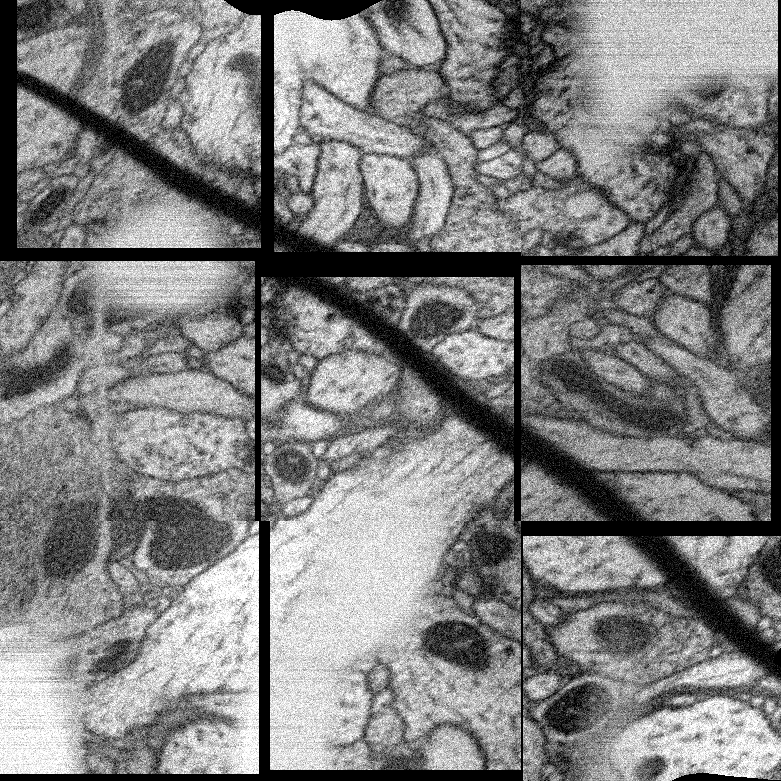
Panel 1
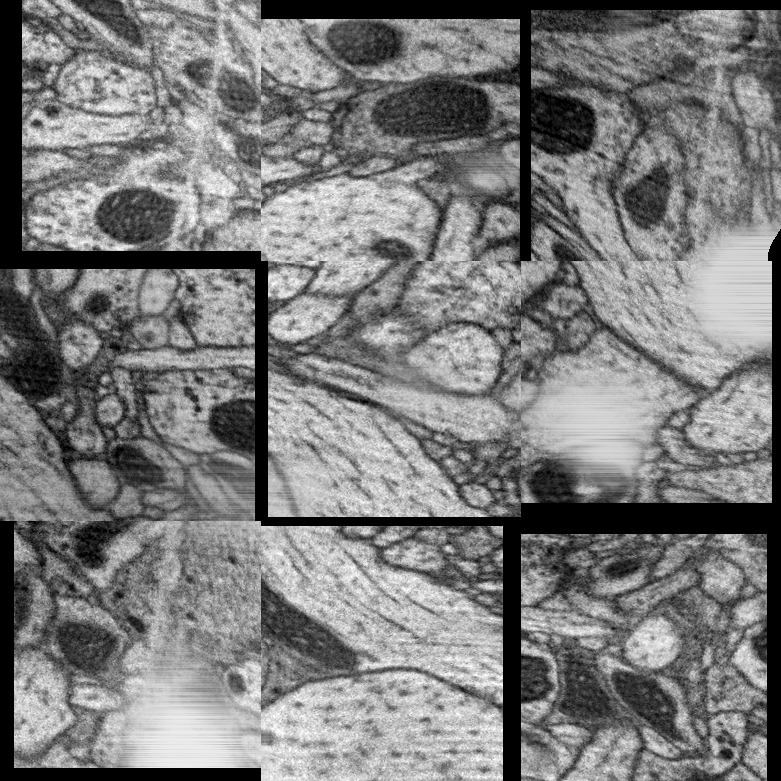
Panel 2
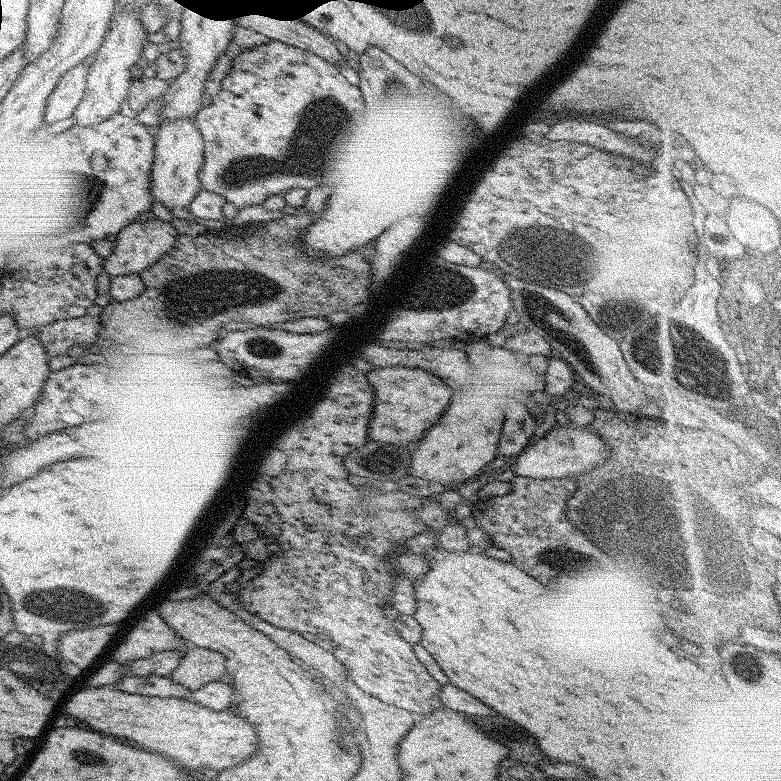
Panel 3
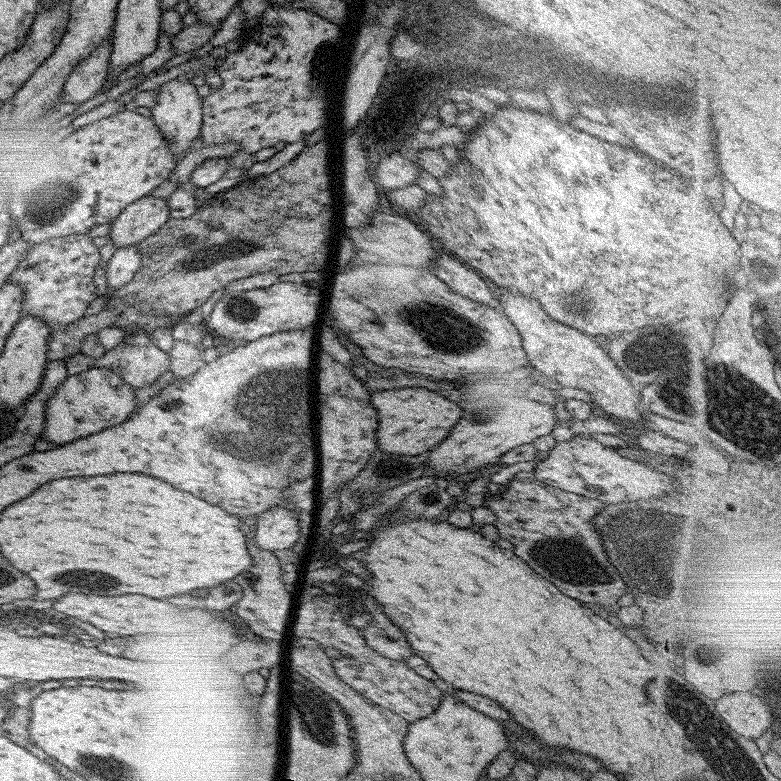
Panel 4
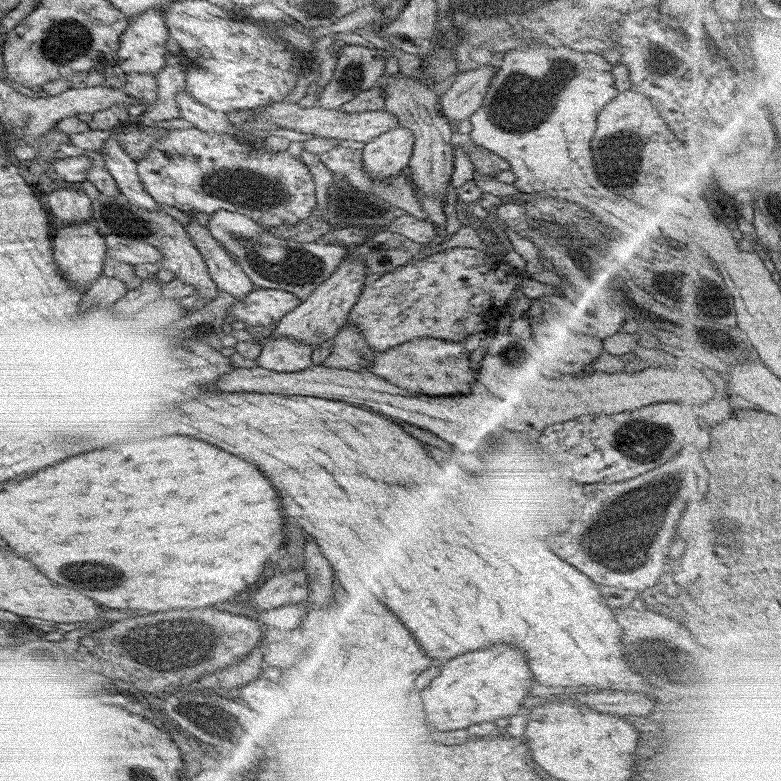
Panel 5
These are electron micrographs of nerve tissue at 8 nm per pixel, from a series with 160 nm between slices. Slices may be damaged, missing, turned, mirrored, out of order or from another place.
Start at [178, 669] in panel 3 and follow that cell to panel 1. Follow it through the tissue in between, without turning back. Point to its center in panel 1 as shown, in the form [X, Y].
[499, 617]

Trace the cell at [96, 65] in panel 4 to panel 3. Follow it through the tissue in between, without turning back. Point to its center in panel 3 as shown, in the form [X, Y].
[70, 88]

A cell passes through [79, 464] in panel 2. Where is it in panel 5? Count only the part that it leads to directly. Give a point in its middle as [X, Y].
[79, 254]

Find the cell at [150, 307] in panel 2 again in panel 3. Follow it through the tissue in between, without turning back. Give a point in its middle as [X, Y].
[178, 155]

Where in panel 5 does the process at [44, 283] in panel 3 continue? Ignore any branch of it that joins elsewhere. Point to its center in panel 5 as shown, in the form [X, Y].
[116, 248]

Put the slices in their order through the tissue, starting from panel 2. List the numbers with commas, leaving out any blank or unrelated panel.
2, 5, 1, 4, 3

